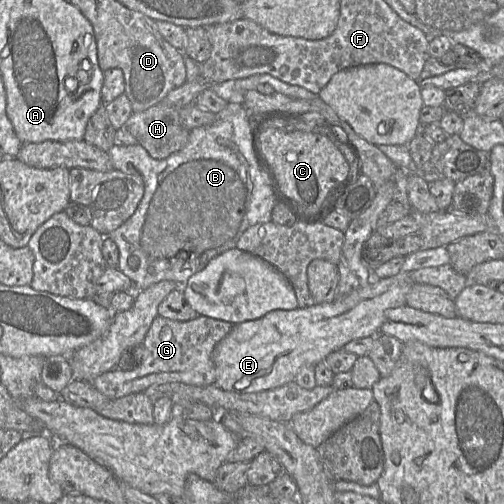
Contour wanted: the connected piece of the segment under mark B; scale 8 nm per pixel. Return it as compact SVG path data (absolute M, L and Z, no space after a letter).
M257 74L248 78L228 80L222 83L214 84L210 87L219 97L228 102L227 106L221 112L214 113L217 115L217 120L212 125L198 127L190 131L187 144L181 150L171 154L169 157L162 160L156 160L152 158L148 154L148 152L139 144L134 144L130 146L114 145L107 152L110 156L113 169L121 171L123 173L138 173L139 175L141 175L144 181L144 194L134 214L124 224L112 231L107 236L110 237L118 247L119 262L117 269L132 281L133 293L142 291L149 286L163 280L174 281L177 284L186 284L188 279L192 275L203 270L214 257L228 250L236 248L238 239L250 226L253 226L258 223L267 223L271 221L271 212L275 205L275 202L273 200L273 196L266 176L259 171L255 163L250 131L250 125L253 120L250 119L250 112L245 108L244 105L242 105L244 104L245 93L249 90L256 90L257 86L262 83L269 84L275 90L275 92L284 94L291 98L311 100L317 97L316 94L302 87L287 84L269 74Z

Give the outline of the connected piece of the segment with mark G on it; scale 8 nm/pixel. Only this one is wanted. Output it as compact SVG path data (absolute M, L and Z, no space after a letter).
M156 316L142 343L144 356L141 364L130 371L113 369L89 382L110 399L132 393L149 393L155 387L180 382L194 386L208 386L216 382L216 370L212 360L215 346L231 331L230 322L198 316L189 321L170 320Z

